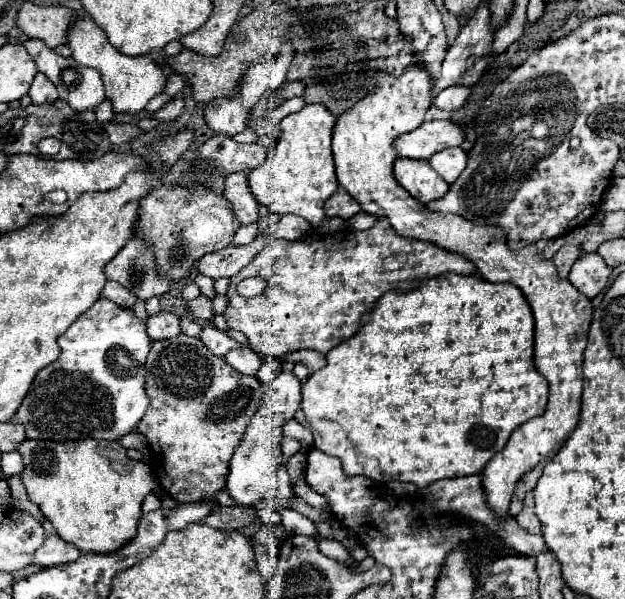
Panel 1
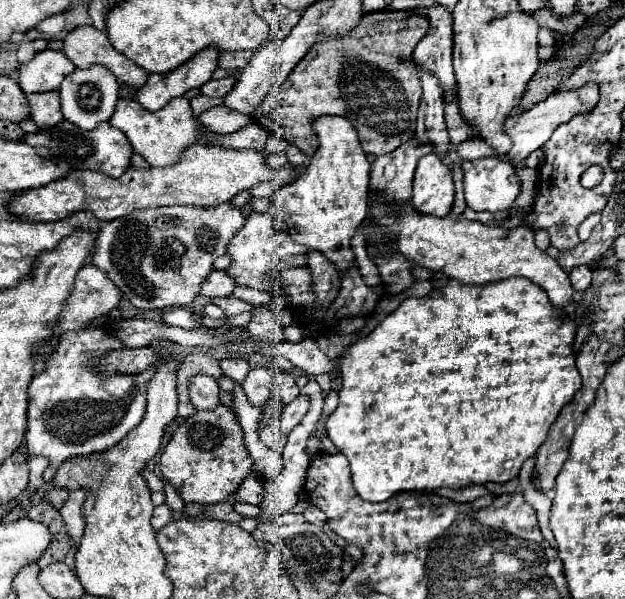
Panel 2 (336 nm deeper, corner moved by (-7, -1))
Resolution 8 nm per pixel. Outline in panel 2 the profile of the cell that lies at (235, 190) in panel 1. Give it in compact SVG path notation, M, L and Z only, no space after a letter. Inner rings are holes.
M253 213L249 215L247 223L243 225L241 231L237 231L237 235L231 239L227 253L233 257L231 265L227 267L227 273L233 275L233 279L237 281L237 285L249 285L261 291L267 291L271 295L277 295L277 287L281 285L269 285L269 271L273 269L283 269L287 265L305 265L305 253L307 247L293 243L289 233L277 233L273 227L273 217L269 213Z

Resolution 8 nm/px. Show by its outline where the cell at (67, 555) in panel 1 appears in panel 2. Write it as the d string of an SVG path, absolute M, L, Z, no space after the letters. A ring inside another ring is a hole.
M71 491L69 493L69 499L63 503L63 507L59 509L61 517L63 517L63 523L67 527L67 533L69 533L69 539L71 543L79 543L81 541L81 535L83 535L83 515L81 515L81 505L85 501L85 491Z

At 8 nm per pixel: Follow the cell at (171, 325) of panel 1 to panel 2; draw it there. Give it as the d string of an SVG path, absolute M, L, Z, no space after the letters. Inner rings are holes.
M197 373L189 379L189 397L195 409L215 409L219 403L217 379L205 373Z

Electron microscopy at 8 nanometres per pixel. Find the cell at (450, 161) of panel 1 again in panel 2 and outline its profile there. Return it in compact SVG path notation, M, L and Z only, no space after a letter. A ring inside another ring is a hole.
M497 157L465 161L461 169L465 201L473 211L505 211L519 195L521 181L515 167L499 161Z

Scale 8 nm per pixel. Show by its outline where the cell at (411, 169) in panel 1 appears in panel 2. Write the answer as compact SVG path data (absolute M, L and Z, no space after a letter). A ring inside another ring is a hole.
M425 155L413 179L413 207L427 215L445 217L453 207L453 175L451 169L435 155Z

